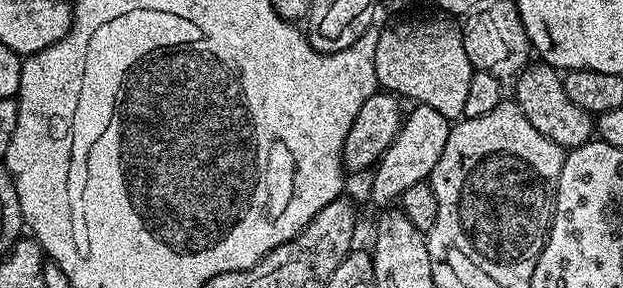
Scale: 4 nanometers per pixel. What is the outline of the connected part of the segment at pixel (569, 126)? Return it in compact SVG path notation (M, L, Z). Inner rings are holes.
M540 60L534 61L517 75L515 84L517 84L515 95L517 106L523 112L523 116L531 120L531 125L537 131L543 132L543 136L547 136L547 140L562 148L572 148L582 146L584 142L594 137L594 115L588 114L586 110L579 108L579 104L574 104L567 97L564 77L553 66Z

